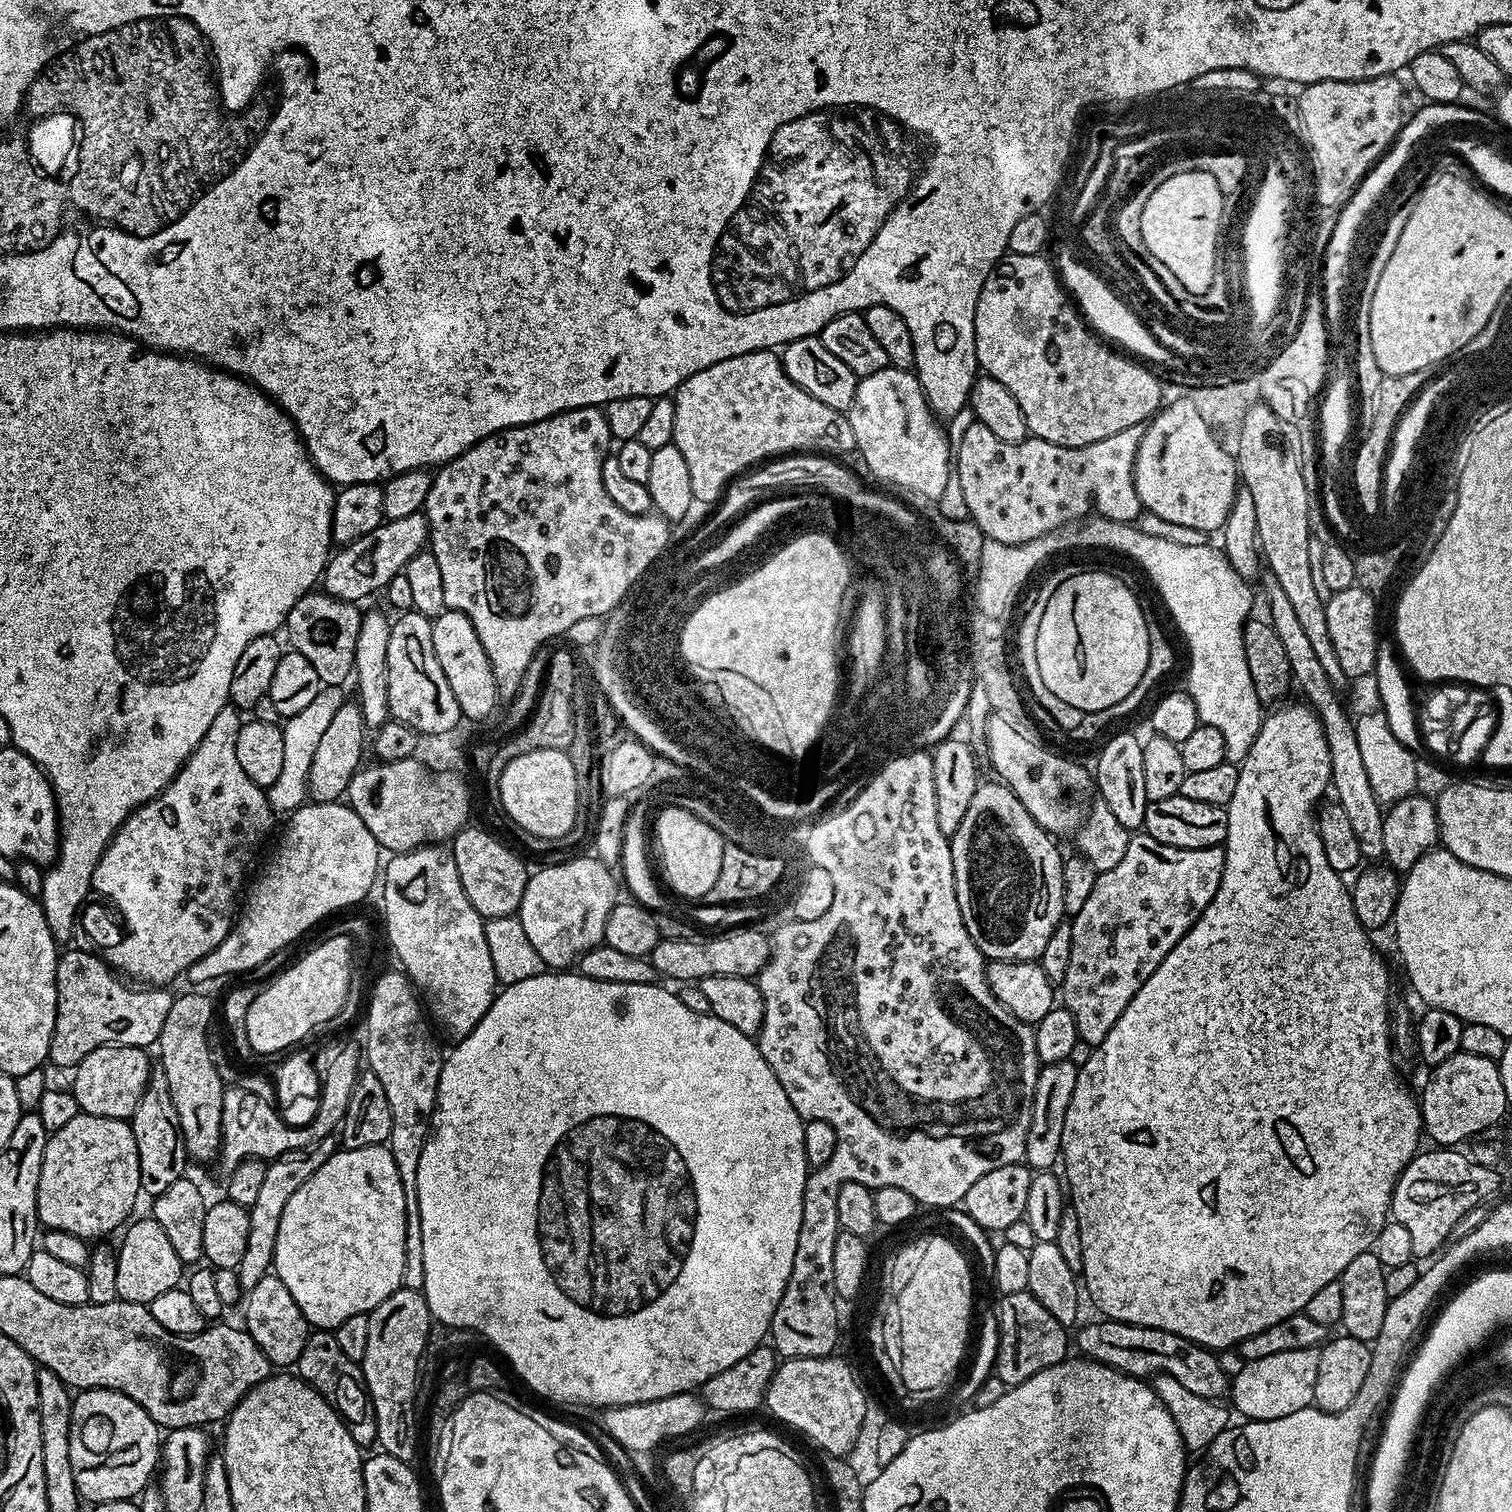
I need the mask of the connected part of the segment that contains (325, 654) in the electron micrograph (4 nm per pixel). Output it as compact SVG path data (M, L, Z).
M313 590L290 610L286 629L292 635L291 647L310 658L310 666L318 670L321 685L340 686L353 675L360 629L361 609L353 601L339 600L323 590Z

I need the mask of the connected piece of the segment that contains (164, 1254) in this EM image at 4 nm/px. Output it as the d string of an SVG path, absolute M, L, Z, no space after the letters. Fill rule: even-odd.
M135 1220L123 1229L124 1241L120 1244L120 1252L118 1248L115 1253L118 1266L118 1297L131 1304L151 1306L158 1294L166 1294L166 1290L181 1283L182 1265L178 1254L174 1254L174 1246L170 1246L170 1238L166 1238L166 1230L162 1230L156 1220Z

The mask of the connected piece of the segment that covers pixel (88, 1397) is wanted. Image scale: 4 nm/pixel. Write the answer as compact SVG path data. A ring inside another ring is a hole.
M96 1388L88 1391L81 1391L79 1395L73 1399L72 1402L72 1421L70 1422L70 1466L74 1470L74 1482L78 1486L81 1497L85 1501L92 1500L96 1504L105 1504L108 1500L132 1500L133 1498L139 1497L140 1493L145 1488L149 1487L150 1481L148 1480L158 1468L158 1461L162 1456L162 1432L158 1425L150 1418L150 1414L146 1412L138 1404L134 1402L126 1394L116 1392L114 1389Z

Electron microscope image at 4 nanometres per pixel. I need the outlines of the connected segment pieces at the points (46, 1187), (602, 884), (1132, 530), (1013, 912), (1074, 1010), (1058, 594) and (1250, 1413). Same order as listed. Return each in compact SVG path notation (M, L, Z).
M81 1114L70 1118L62 1130L49 1135L44 1147L36 1195L36 1215L45 1229L68 1231L83 1238L104 1236L116 1227L119 1229L133 1215L132 1207L136 1204L136 1196L140 1195L138 1146L134 1142L132 1125L128 1120Z
M588 854L529 875L518 915L526 938L542 954L542 962L549 969L571 969L582 954L604 943L606 922L618 903L612 872L609 865Z
M1105 516L1088 518L1080 548L1125 552L1144 567L1145 574L1160 591L1173 622L1180 627L1188 643L1192 665L1188 668L1186 691L1198 710L1200 723L1222 730L1226 761L1244 760L1246 754L1250 754L1250 746L1254 746L1262 719L1262 705L1250 678L1250 666L1246 666L1244 649L1244 626L1253 615L1252 588L1248 585L1251 583L1237 574L1223 551L1216 549L1215 552L1208 544L1174 546L1174 542L1147 536L1135 523Z
M981 783L966 814L962 814L962 826L950 837L954 882L958 894L958 910L962 910L962 922L974 938L978 950L989 961L1031 960L1039 961L1050 934L1062 922L1062 866L1065 857L1056 849L1057 841L1030 818L1026 806L1018 802L1007 784Z
M1147 834L1129 835L1126 854L1122 854L1122 862L1118 862L1118 866L1114 866L1114 870L1106 870L1097 875L1094 882L1094 890L1090 890L1090 898L1086 898L1086 903L1082 906L1082 910L1078 910L1078 914L1071 917L1070 920L1072 925L1070 967L1066 969L1066 978L1059 984L1058 992L1059 995L1060 992L1064 995L1062 1007L1070 1010L1070 1015L1074 1018L1074 1026L1078 1026L1079 1040L1090 1042L1095 1046L1102 1043L1106 1038L1106 1034L1110 1034L1114 1022L1118 1022L1122 1010L1126 1010L1126 1006L1130 1006L1130 998L1134 998L1134 994L1138 994L1142 982L1146 982L1146 978L1150 978L1150 974L1154 974L1154 970L1158 970L1158 966L1162 966L1162 958L1166 958L1166 954L1170 954L1170 950L1174 950L1174 946L1178 946L1180 939L1192 929L1194 922L1206 910L1206 906L1210 906L1214 894L1218 894L1218 886L1222 882L1223 869L1223 847L1182 849L1166 845L1164 842L1158 842L1156 838L1150 837Z
M1077 571L1054 590L1050 602L1046 602L1042 623L1038 625L1038 670L1042 670L1042 682L1046 682L1062 702L1070 702L1070 706L1078 706L1078 710L1085 713L1122 702L1137 686L1150 658L1144 608L1145 605L1118 577L1108 572Z
M1320 1348L1282 1350L1241 1363L1240 1373L1230 1380L1230 1404L1244 1415L1245 1421L1286 1418L1297 1410L1313 1407L1314 1382L1318 1378Z

